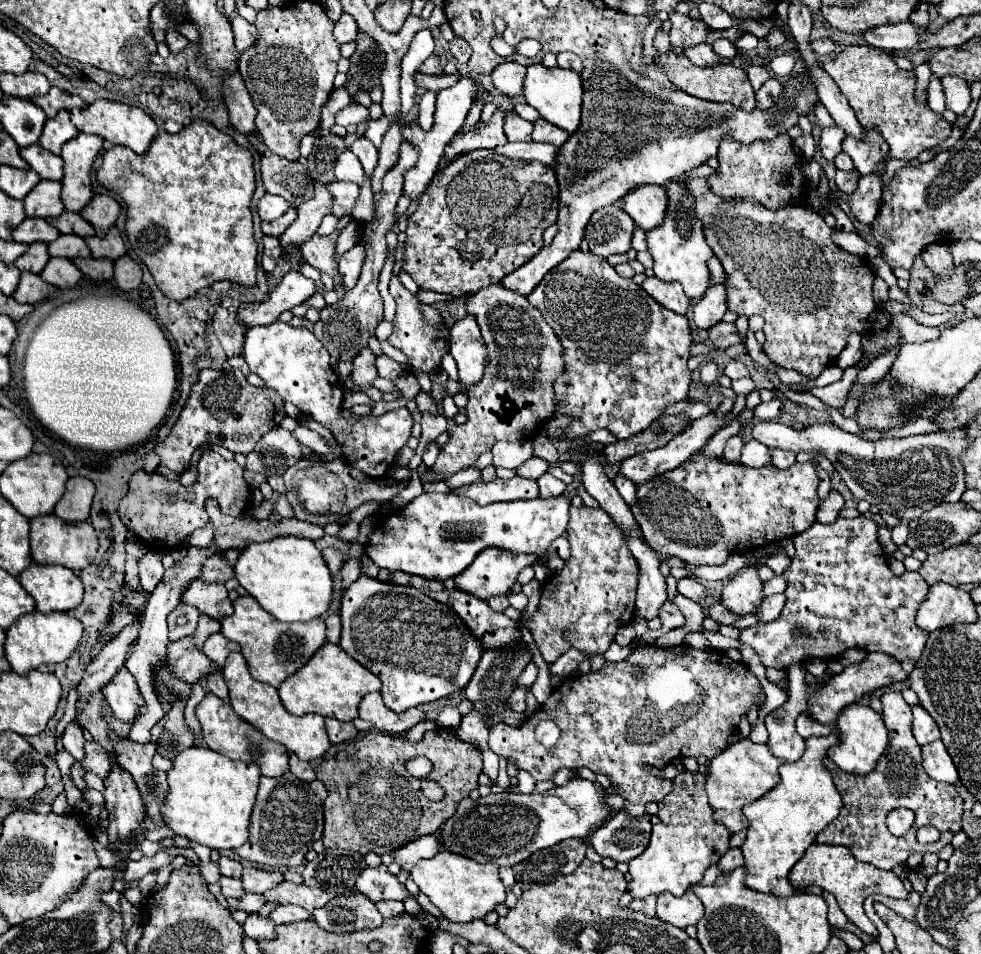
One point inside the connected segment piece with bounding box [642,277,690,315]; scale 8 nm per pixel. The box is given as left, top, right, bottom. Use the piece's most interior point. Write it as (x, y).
(669, 295)

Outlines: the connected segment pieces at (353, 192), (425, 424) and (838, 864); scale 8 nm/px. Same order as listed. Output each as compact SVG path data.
M334 181L330 187L328 187L334 195L334 207L332 207L332 213L336 217L344 217L344 215L350 215L354 211L354 205L356 205L356 199L358 199L358 193L360 193L360 187L356 183L342 183L342 181Z
M424 413L420 425L422 425L422 435L420 435L420 439L424 439L424 441L418 443L418 447L416 447L416 457L410 461L410 469L412 469L412 471L416 471L416 467L420 465L422 453L428 449L428 445L430 445L432 441L436 441L438 435L446 433L446 417L444 417L444 415Z
M814 843L808 847L808 851L804 853L804 857L792 867L790 871L790 883L794 887L802 887L802 885L818 885L824 891L832 893L840 905L840 909L844 911L844 915L856 923L864 933L876 937L878 931L874 927L874 923L870 919L864 919L864 899L868 895L880 893L886 897L894 897L894 899L906 899L908 893L904 889L904 883L892 873L892 871L882 871L874 865L868 863L860 863L854 859L852 851L848 847L842 845L826 845L826 843Z

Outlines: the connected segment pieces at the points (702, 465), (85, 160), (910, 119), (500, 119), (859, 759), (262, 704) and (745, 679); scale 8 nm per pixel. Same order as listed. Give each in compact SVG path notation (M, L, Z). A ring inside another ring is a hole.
M696 451L680 467L666 471L636 489L638 501L630 507L636 523L644 529L648 545L662 553L674 555L690 565L722 565L734 553L752 551L786 537L802 533L816 521L818 509L818 489L820 477L814 463L794 463L788 469L776 469L774 465L764 465L760 469L746 467L742 463L728 463L724 459L710 459L702 451Z
M80 133L68 141L62 149L64 179L62 179L62 201L68 211L80 213L94 197L90 171L96 155L104 145L102 137Z
M846 45L836 59L824 63L828 75L836 81L840 91L846 95L862 127L876 125L890 145L890 157L912 161L922 151L938 145L950 133L950 125L942 115L934 113L928 105L916 105L914 93L914 71L898 69L890 53L870 45ZM888 119L892 119L888 123Z
M496 109L490 123L486 127L472 127L466 135L454 137L452 143L446 147L444 157L454 159L458 153L468 153L474 149L494 149L496 145L504 145L506 133L504 133L504 109Z
M854 703L840 713L836 727L840 731L840 745L830 749L830 759L846 773L854 773L854 775L872 773L872 767L876 767L878 759L884 755L888 747L888 729L882 717L874 713L870 707Z
M230 653L230 657L226 659L226 665L222 669L222 675L224 675L224 679L228 683L228 689L230 689L232 709L244 721L258 727L266 737L282 743L288 751L296 753L302 761L314 761L328 751L330 739L328 739L328 733L326 733L326 727L324 727L324 717L322 715L296 717L296 715L288 713L286 707L280 703L278 691L272 685L260 683L254 677L250 677L250 669L248 669L242 653Z
M644 645L636 649L630 657L618 663L604 663L600 671L592 671L588 675L580 675L574 679L566 679L550 699L540 705L540 709L524 721L522 727L510 727L510 725L494 725L490 729L488 747L500 755L500 757L514 757L520 769L526 769L536 781L548 781L554 777L554 773L562 767L566 769L579 769L588 767L594 773L604 773L616 783L628 799L626 811L630 815L644 815L644 807L648 801L662 801L672 791L672 781L657 778L644 771L642 763L650 763L654 767L664 767L672 763L674 759L682 757L706 757L714 759L720 751L724 751L732 739L732 735L738 729L738 723L742 717L748 715L748 711L758 701L758 695L762 693L762 685L756 679L756 675L738 661L732 661L726 653L720 653L716 649L694 649L690 645L676 645L672 649L656 649L652 645ZM640 665L642 677L632 675L632 667ZM540 719L552 719L558 723L562 735L558 745L544 747L534 737L534 727Z

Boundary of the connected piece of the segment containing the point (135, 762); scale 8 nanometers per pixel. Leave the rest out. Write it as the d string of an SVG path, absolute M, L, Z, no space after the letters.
M114 731L108 733L108 741L114 747L116 765L128 771L134 783L138 785L138 791L148 811L150 823L156 827L166 827L166 821L162 819L160 809L168 795L168 781L166 781L166 773L154 769L152 765L152 757L156 753L152 743L142 745L128 737L120 737Z

